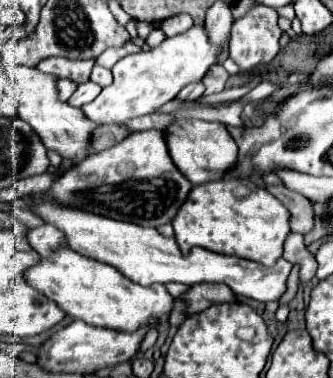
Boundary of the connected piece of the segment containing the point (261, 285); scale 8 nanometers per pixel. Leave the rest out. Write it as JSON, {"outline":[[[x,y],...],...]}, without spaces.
{"outline":[[[42,198],[36,200],[38,204],[32,208],[32,212],[40,214],[46,222],[60,228],[66,234],[68,248],[92,260],[100,260],[104,264],[114,266],[126,278],[130,278],[132,282],[140,282],[142,286],[150,286],[152,282],[160,282],[160,284],[182,282],[186,286],[200,284],[200,282],[218,282],[230,286],[234,294],[252,298],[256,302],[276,302],[286,292],[286,280],[290,276],[292,264],[284,258],[280,258],[276,266],[266,268],[254,260],[224,256],[224,254],[208,252],[204,248],[192,248],[188,254],[182,254],[178,242],[174,238],[162,236],[156,228],[142,228],[132,222],[120,222],[92,212],[54,206],[50,202],[42,202]]]}

